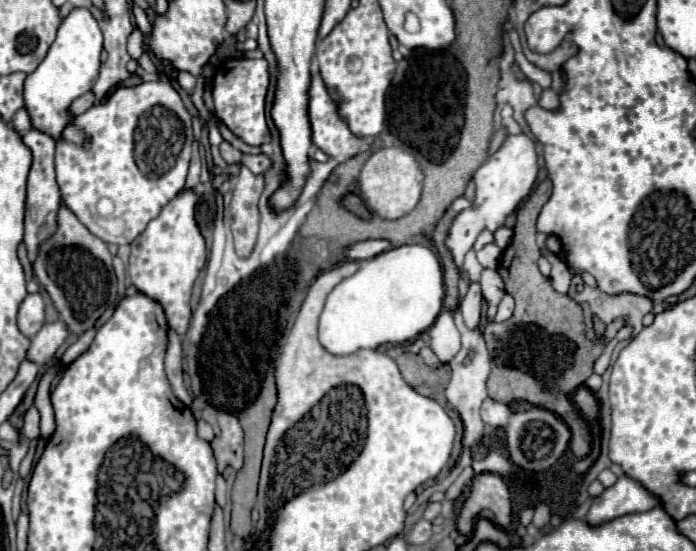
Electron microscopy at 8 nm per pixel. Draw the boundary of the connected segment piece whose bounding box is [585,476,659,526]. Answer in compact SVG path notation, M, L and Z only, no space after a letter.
M621 476L615 482L615 486L605 488L605 492L593 500L585 520L589 526L599 526L623 514L651 510L657 504L659 500L653 494L649 494L639 482Z

